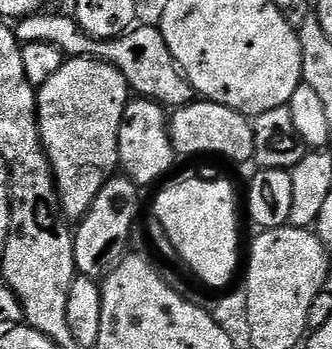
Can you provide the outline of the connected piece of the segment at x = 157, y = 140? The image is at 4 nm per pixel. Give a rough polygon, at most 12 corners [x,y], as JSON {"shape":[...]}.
{"shape":[[127,102],[118,161],[142,188],[173,168],[168,110]]}

